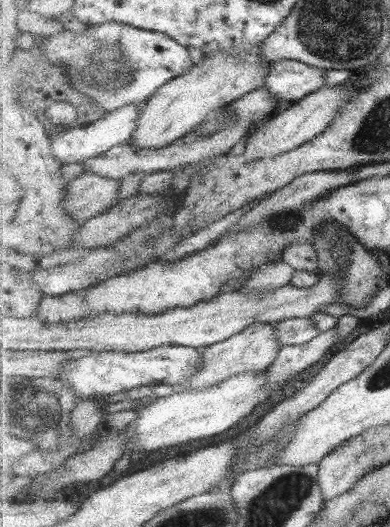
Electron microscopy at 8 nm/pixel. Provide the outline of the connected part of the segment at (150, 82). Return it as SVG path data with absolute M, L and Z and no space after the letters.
M119 22L91 25L81 34L65 29L39 47L51 61L65 67L77 91L89 95L97 105L111 112L127 105L141 105L158 89L196 65L191 59L191 49L167 33Z

